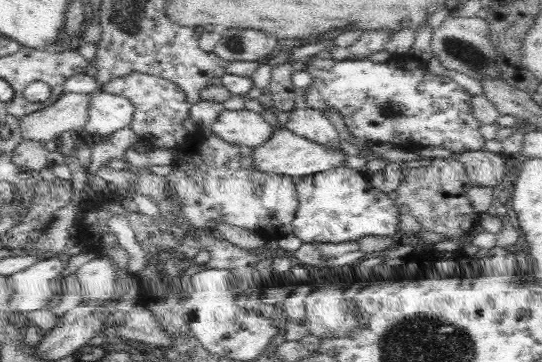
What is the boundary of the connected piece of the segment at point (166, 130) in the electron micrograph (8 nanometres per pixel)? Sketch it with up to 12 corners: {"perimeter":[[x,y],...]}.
{"perimeter":[[132,72],[100,86],[134,105],[149,148],[175,149],[190,105],[174,82]]}

